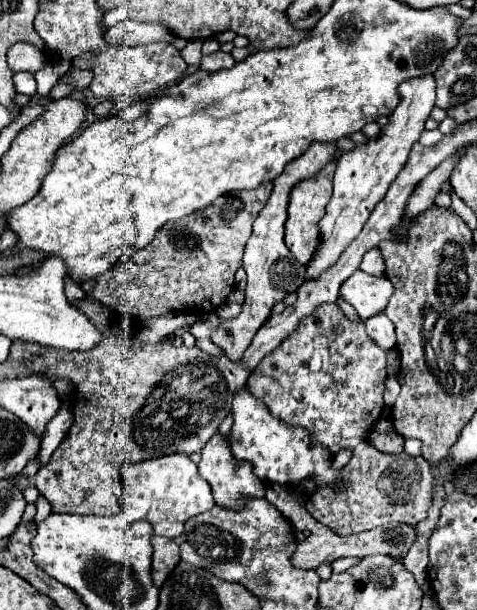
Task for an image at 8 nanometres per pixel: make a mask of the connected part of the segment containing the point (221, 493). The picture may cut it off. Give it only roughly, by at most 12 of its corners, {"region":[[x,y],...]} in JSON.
{"region":[[229,436],[203,446],[199,474],[215,504],[239,510],[241,496],[265,496],[249,462],[237,462]]}

